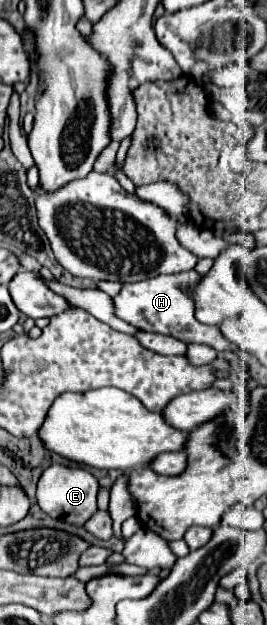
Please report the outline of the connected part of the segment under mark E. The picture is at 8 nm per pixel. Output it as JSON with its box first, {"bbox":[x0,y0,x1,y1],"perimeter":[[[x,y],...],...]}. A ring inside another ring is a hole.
{"bbox":[36,464,100,526],"perimeter":[[[52,464],[50,468],[44,470],[44,474],[38,480],[36,500],[38,500],[38,506],[42,508],[42,512],[46,512],[48,516],[52,516],[56,520],[64,520],[74,526],[84,526],[98,510],[98,506],[96,506],[98,490],[100,490],[98,480],[84,468]]]}

